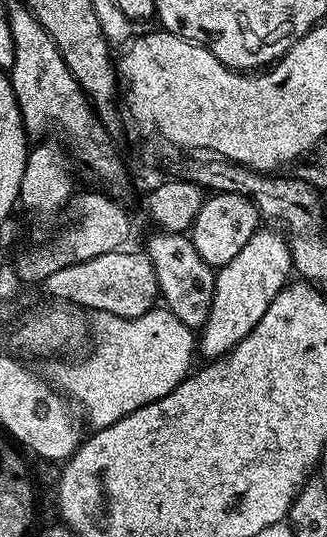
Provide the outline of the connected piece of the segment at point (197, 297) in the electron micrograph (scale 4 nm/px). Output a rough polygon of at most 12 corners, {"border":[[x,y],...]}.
{"border":[[155,231],[145,252],[162,304],[202,330],[216,270],[190,236]]}

